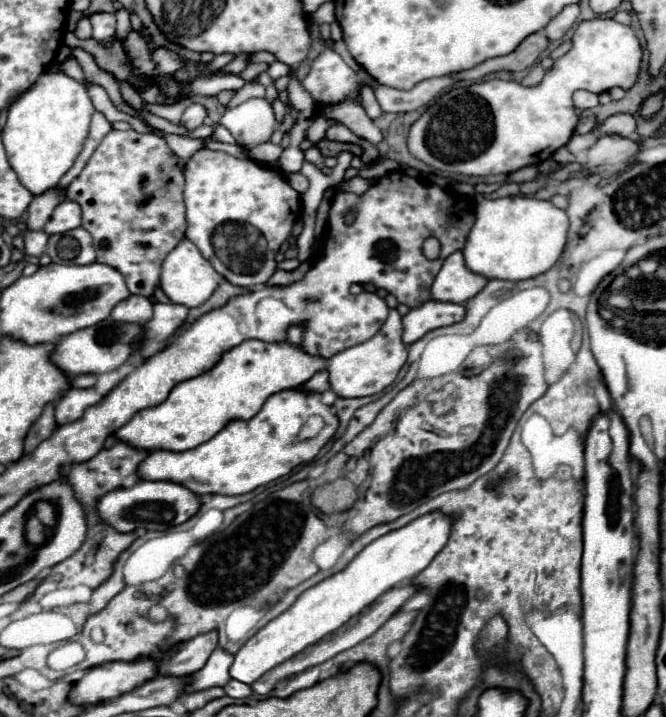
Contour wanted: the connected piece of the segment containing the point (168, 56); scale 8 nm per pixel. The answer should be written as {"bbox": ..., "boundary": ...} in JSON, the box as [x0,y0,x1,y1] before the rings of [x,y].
{"bbox":[152,48,182,72],"boundary":[[[156,48],[152,52],[152,56],[156,56],[156,64],[160,64],[160,68],[164,68],[164,72],[176,72],[182,66],[180,56],[166,48]]]}

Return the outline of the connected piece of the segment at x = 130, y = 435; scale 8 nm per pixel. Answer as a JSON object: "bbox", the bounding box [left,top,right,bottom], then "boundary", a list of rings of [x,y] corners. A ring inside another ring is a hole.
{"bbox":[116,340,324,452],"boundary":[[[246,340],[240,348],[232,348],[212,372],[204,372],[204,376],[196,376],[196,380],[178,384],[164,404],[138,412],[124,428],[120,428],[120,432],[116,432],[116,438],[146,452],[184,452],[196,448],[218,434],[228,422],[250,420],[256,416],[270,394],[300,386],[318,370],[324,370],[324,358],[308,356],[298,346],[288,342],[264,344],[260,340]]]}

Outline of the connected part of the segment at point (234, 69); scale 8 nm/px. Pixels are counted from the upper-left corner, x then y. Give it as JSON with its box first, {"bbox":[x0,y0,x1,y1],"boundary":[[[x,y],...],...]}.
{"bbox":[222,52,252,74],"boundary":[[[240,52],[240,54],[236,54],[236,56],[222,68],[222,72],[224,72],[224,74],[240,74],[240,72],[250,64],[250,60],[252,60],[252,52]]]}

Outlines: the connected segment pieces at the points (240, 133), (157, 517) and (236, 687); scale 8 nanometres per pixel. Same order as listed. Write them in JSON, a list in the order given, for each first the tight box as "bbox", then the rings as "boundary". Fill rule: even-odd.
[{"bbox":[214,98,276,150],"boundary":[[[252,98],[240,106],[226,108],[214,126],[224,126],[238,146],[250,150],[262,142],[268,142],[276,130],[276,118],[270,102],[264,98]]]},{"bbox":[96,480,200,532],"boundary":[[[142,480],[130,488],[118,488],[118,490],[112,490],[104,496],[98,498],[96,502],[96,514],[100,518],[100,522],[112,526],[116,532],[132,532],[136,528],[146,528],[146,530],[170,530],[170,526],[178,526],[186,520],[190,520],[200,508],[200,502],[198,502],[198,496],[194,492],[190,492],[188,488],[180,486],[180,484],[174,484],[174,482],[150,482],[150,480]]]},{"bbox":[224,680,252,698],"boundary":[[[230,680],[226,686],[224,686],[224,692],[226,696],[230,698],[248,698],[252,694],[252,688],[248,684],[240,684],[238,680]]]}]

